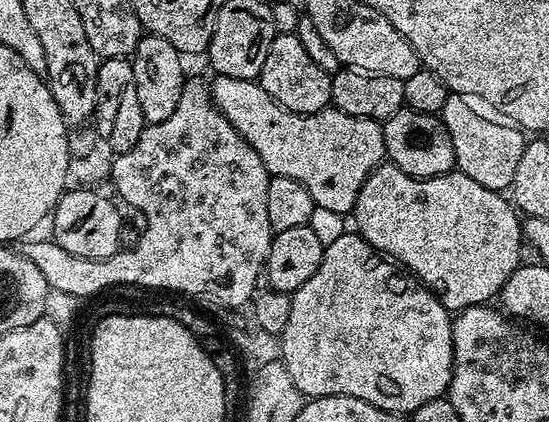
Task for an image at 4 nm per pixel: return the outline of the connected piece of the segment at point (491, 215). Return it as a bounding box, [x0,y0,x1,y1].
[352,162,524,314]

